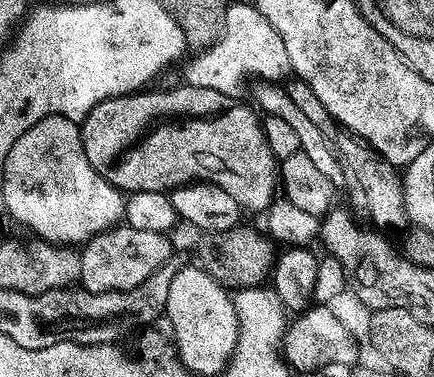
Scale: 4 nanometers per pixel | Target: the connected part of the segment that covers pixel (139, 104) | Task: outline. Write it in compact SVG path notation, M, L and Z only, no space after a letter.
M186 83L169 89L142 89L131 94L108 98L95 105L80 122L81 144L88 163L97 171L108 170L120 158L122 152L130 149L145 134L155 120L174 117L209 118L220 115L233 105L232 98L215 89L191 86Z

